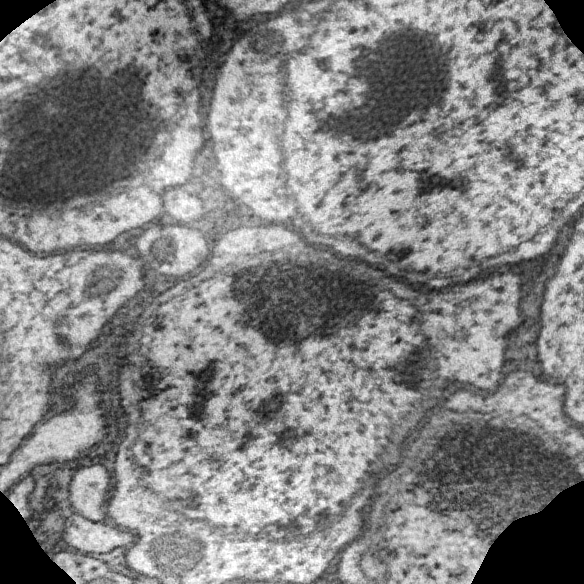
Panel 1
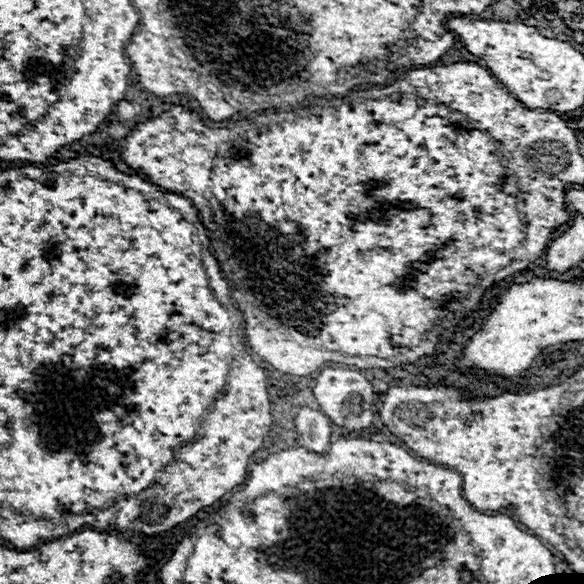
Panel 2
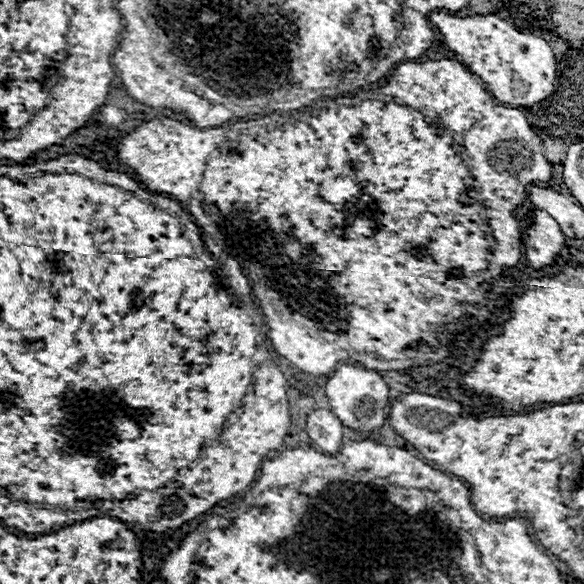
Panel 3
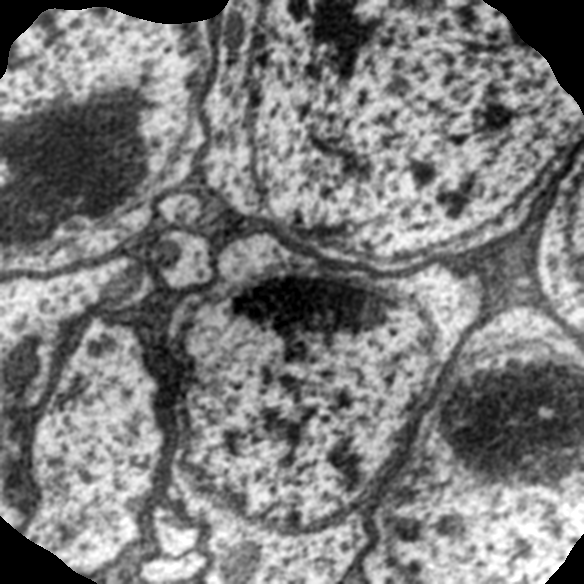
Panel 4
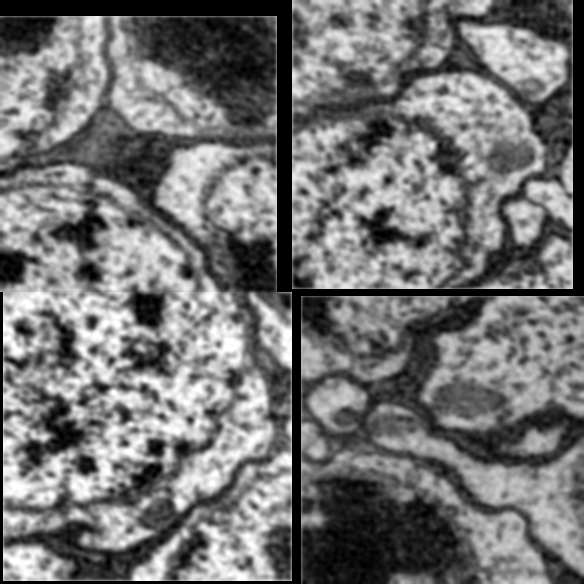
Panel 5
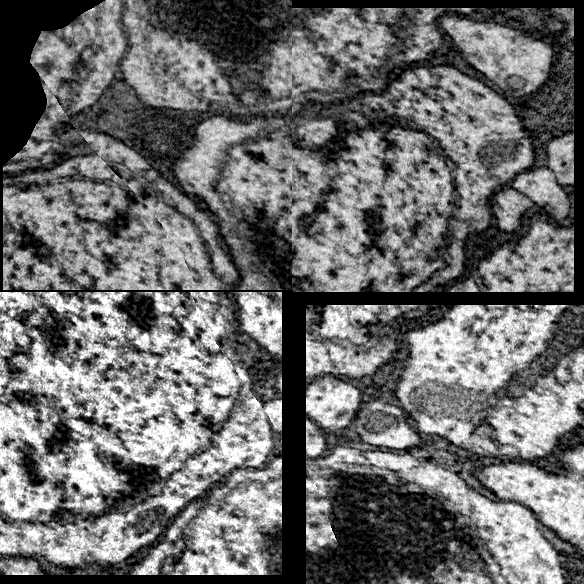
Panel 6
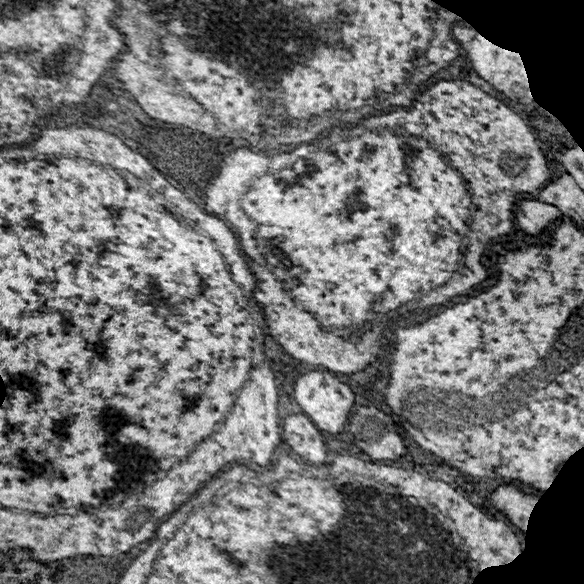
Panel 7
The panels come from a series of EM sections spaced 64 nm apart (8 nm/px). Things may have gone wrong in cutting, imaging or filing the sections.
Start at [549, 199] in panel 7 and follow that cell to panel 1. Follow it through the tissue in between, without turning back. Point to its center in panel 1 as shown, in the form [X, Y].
[95, 538]

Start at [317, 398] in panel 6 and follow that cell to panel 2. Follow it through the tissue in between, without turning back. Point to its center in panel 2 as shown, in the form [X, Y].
[347, 397]

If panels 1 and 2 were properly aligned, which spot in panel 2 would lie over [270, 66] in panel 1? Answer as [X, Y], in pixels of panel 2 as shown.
[162, 486]

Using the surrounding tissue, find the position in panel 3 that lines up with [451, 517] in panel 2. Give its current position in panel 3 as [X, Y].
[458, 526]

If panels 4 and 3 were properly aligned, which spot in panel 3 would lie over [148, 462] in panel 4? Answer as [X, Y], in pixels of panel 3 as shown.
[536, 295]

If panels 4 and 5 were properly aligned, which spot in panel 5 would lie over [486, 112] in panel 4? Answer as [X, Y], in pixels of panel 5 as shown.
[13, 279]

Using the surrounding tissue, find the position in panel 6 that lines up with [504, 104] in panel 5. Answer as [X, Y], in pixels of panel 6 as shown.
[492, 100]

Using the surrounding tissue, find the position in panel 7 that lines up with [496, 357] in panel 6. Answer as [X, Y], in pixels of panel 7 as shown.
[500, 360]

